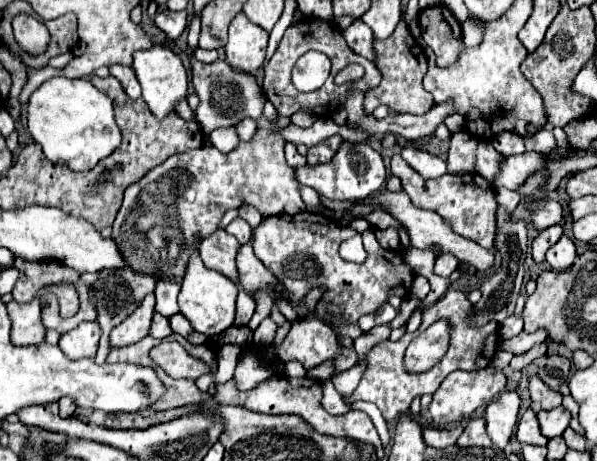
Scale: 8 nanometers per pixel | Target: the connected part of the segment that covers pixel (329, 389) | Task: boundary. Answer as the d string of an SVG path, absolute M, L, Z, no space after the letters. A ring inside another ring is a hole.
M331 380L323 382L323 408L329 414L343 414L343 412L347 414L351 410L351 406L343 402L343 398L339 396L339 392L335 390L335 386L333 386Z

